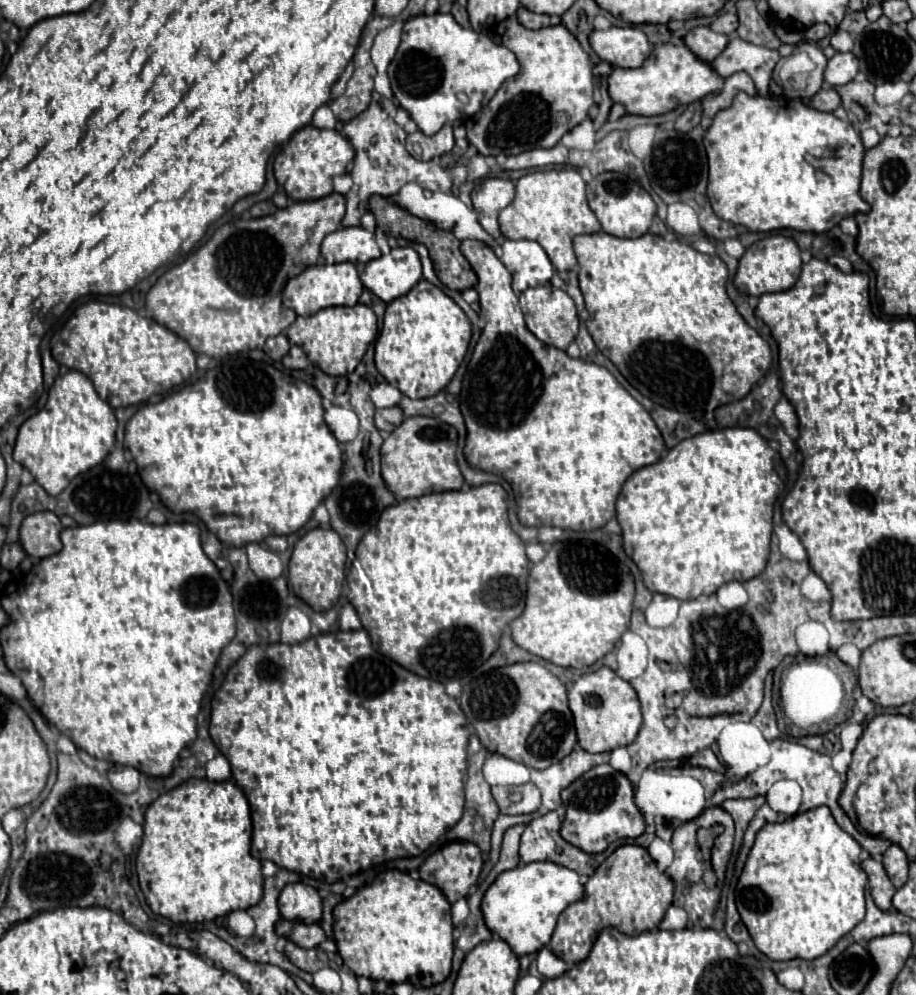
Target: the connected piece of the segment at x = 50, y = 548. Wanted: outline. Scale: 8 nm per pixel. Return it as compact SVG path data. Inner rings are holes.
M36 512L24 518L20 528L20 544L32 558L46 558L62 550L62 524L54 512Z

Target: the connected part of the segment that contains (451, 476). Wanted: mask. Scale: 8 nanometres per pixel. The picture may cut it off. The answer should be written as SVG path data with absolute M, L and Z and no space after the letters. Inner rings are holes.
M430 416L404 418L404 422L382 444L382 478L388 490L400 500L432 492L460 490L464 476L456 464L456 448L458 432L454 426Z

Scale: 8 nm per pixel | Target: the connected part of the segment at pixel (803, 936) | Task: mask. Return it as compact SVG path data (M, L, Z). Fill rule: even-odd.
M828 806L812 808L780 824L766 824L756 834L756 842L736 886L736 906L756 948L770 956L770 960L814 960L848 934L866 912L864 890L868 876L862 870L860 852L862 846L836 824Z

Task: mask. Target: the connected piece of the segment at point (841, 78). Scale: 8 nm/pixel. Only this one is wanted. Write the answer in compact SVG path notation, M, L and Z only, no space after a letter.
M852 52L846 54L834 54L834 58L828 60L824 70L824 82L830 86L842 86L848 84L858 74L858 60Z

